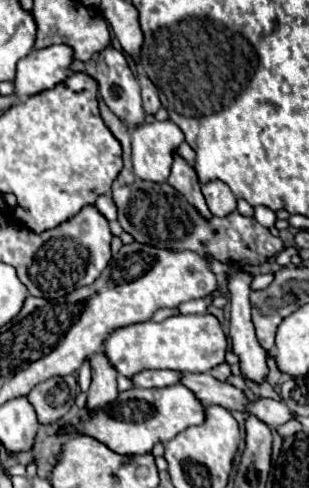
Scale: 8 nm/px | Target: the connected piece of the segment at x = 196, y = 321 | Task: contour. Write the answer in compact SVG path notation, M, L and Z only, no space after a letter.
M177 315L169 317L161 323L143 321L137 325L127 325L115 329L103 345L103 353L109 357L109 363L117 369L117 373L125 377L133 377L145 369L173 369L181 373L207 373L209 369L225 363L227 337L219 325L219 321L205 315Z

